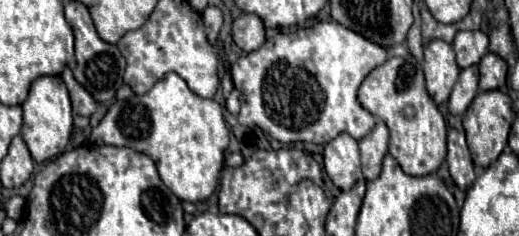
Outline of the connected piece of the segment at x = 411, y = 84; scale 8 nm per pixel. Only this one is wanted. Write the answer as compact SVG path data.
M393 56L375 68L359 88L359 104L389 126L389 154L397 158L405 174L425 176L441 166L447 156L447 124L435 102L429 98L421 64L413 56Z

